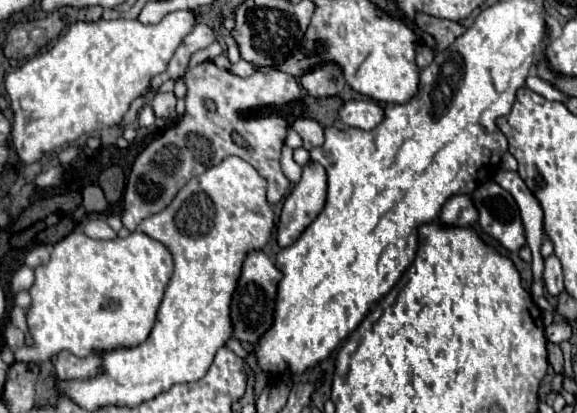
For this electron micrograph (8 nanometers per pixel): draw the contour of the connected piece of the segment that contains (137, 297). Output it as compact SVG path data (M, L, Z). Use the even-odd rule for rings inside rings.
M74 229L50 251L48 265L36 269L36 281L30 289L32 309L28 311L28 329L34 337L32 347L16 349L16 361L44 363L58 351L70 351L76 357L90 357L94 353L114 351L122 347L136 347L150 335L158 305L172 275L172 253L160 241L146 233L134 231L128 237L96 241Z

